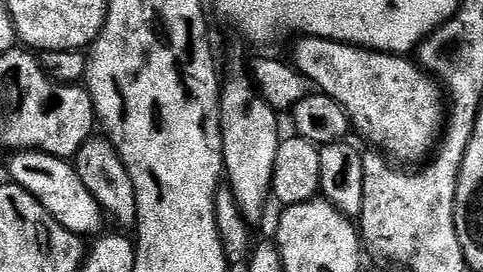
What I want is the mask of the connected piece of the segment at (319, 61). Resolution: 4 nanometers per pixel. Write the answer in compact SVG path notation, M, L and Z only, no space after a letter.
M304 36L299 41L292 50L291 58L296 69L319 93L333 98L348 113L351 129L372 142L368 144L379 148L385 155L397 154L400 158L412 158L431 144L436 136L436 121L442 118L442 110L440 114L440 106L436 103L437 87L414 62L412 64L407 57L398 54L362 50L358 46L347 46L345 42L331 42L325 38Z

